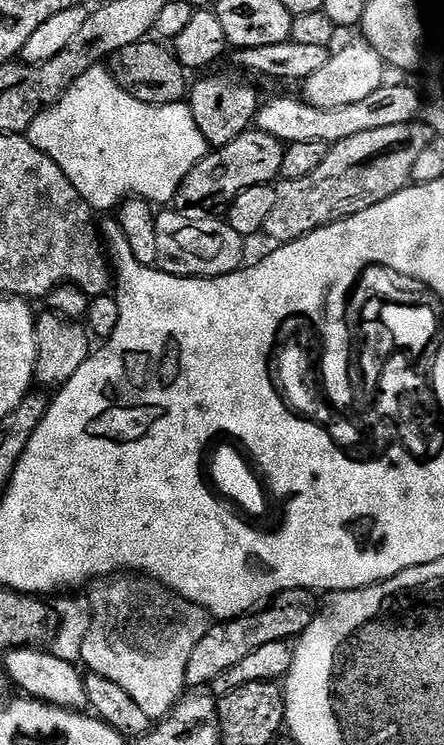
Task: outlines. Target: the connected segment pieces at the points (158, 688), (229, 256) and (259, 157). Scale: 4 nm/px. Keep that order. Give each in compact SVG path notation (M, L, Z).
M143 574L100 578L87 592L92 621L82 644L83 667L91 675L122 686L154 722L163 720L185 695L186 662L190 662L194 646L206 638L208 611Z
M164 210L156 216L156 229L154 230L154 246L156 247L156 262L155 267L159 268L161 272L166 274L174 274L175 276L191 276L193 278L211 278L213 276L225 276L231 272L236 271L245 263L244 260L244 244L246 244L245 237L238 234L238 230L234 230L228 225L227 219L216 217L216 214L189 214L184 210L176 210L180 212L168 212L172 210Z
M249 130L234 142L226 142L226 146L209 151L182 178L182 186L178 186L175 203L188 210L216 210L216 207L232 203L242 190L250 190L250 186L272 184L280 176L285 145L275 140L268 132Z

